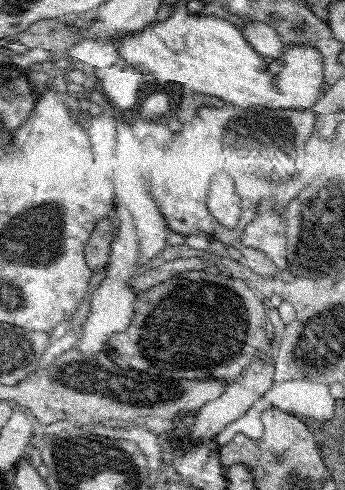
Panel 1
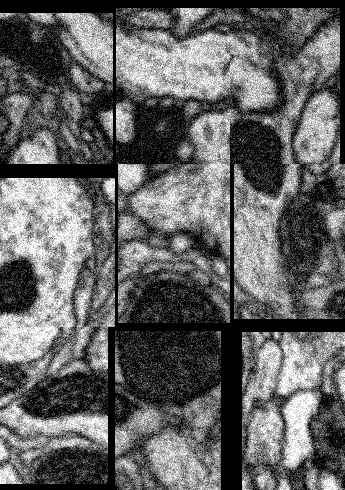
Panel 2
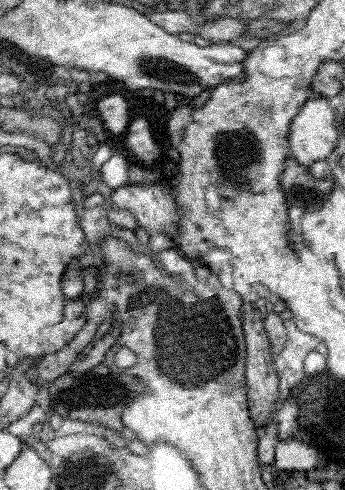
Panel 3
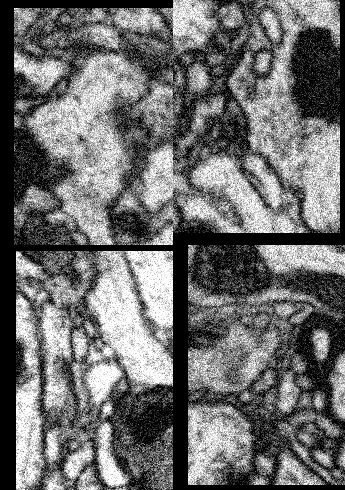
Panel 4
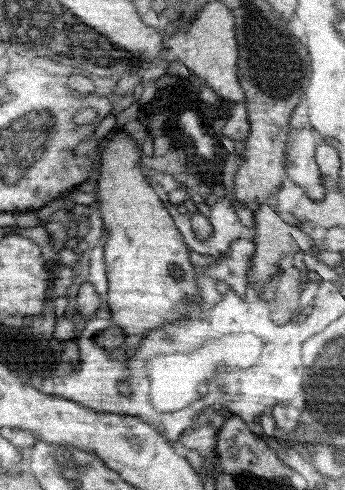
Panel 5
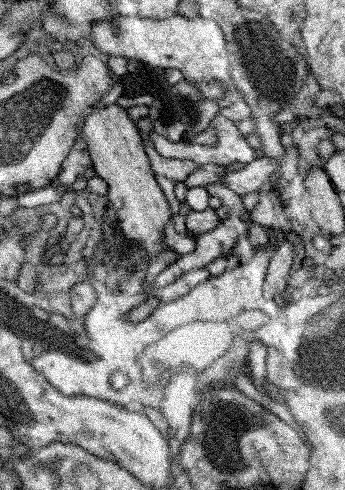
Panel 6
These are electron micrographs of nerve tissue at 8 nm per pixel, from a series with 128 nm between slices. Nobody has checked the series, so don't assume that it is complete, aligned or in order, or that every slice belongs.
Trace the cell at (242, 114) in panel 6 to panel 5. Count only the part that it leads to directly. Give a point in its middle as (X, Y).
(237, 128)

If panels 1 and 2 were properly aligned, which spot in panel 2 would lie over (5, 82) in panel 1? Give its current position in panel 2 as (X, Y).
(3, 109)

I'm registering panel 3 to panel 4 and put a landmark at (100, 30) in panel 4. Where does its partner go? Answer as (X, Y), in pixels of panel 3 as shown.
(247, 22)

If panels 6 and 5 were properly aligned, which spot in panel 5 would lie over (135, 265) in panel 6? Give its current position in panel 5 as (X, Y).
(138, 271)

